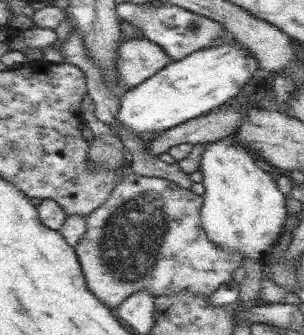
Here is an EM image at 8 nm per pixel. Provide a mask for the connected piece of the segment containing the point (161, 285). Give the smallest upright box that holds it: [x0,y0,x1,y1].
[75,172,244,312]

